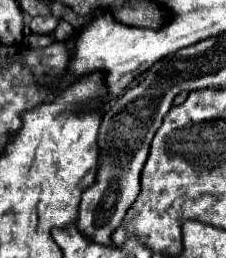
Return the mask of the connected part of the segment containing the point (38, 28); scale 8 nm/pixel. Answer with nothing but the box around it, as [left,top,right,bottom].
[28,16,58,34]

